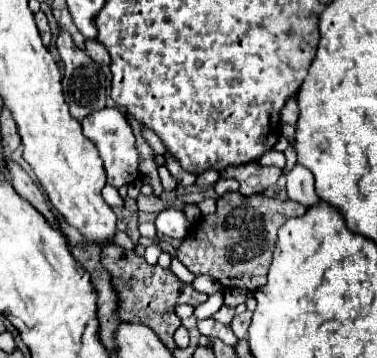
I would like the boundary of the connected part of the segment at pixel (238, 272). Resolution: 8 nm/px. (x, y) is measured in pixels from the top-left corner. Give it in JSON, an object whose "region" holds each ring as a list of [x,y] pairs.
{"region":[[[229,192],[217,200],[217,210],[211,216],[203,216],[193,224],[193,228],[201,228],[201,234],[189,234],[177,248],[177,258],[193,274],[207,274],[223,288],[247,288],[253,292],[267,282],[279,226],[305,212],[307,208],[293,200],[277,200],[263,194],[245,198],[239,192]]]}

